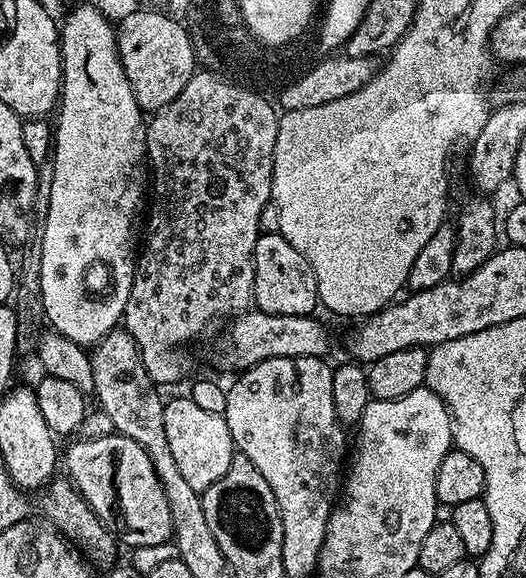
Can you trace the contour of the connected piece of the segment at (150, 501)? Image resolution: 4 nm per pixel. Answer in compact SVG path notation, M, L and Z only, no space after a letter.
M113 432L108 437L77 439L62 453L67 480L105 523L116 521L119 536L136 549L152 549L173 540L170 506L150 455L134 441Z

